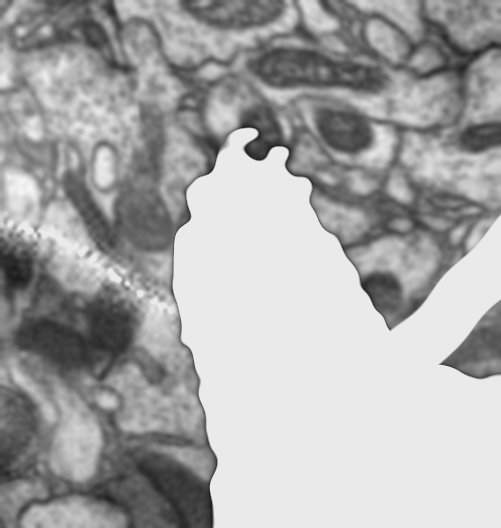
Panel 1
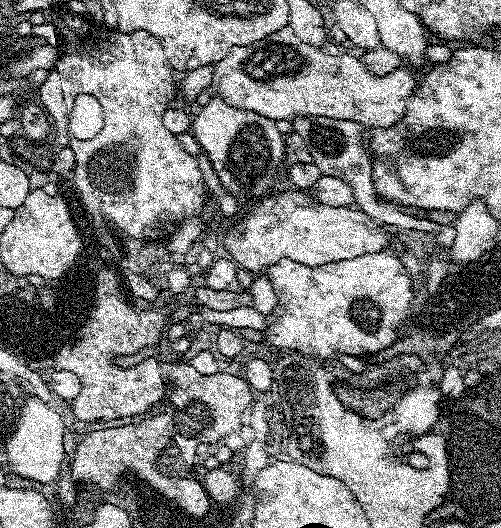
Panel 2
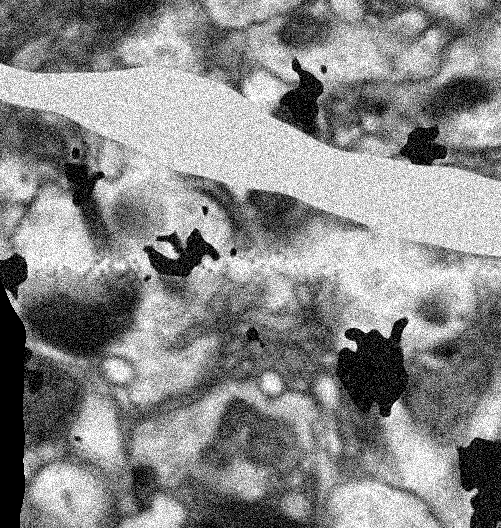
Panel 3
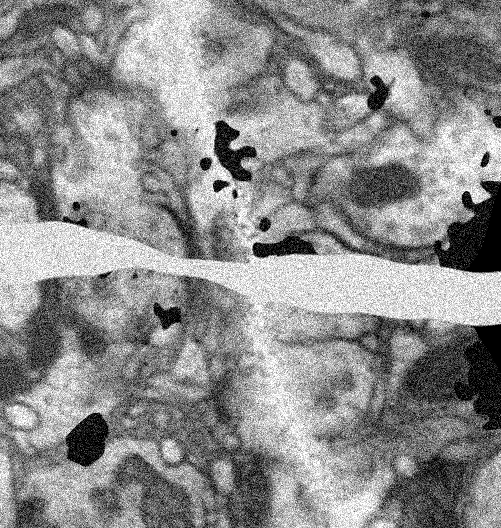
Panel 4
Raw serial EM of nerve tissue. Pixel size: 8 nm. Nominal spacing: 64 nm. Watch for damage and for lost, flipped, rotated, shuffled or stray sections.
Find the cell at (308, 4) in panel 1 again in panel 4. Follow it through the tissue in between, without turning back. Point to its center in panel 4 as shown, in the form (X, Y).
(302, 81)

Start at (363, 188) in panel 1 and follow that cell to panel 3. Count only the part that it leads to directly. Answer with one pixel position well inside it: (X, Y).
(369, 148)

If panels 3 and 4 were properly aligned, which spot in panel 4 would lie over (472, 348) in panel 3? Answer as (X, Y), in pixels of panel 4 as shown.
(357, 438)

